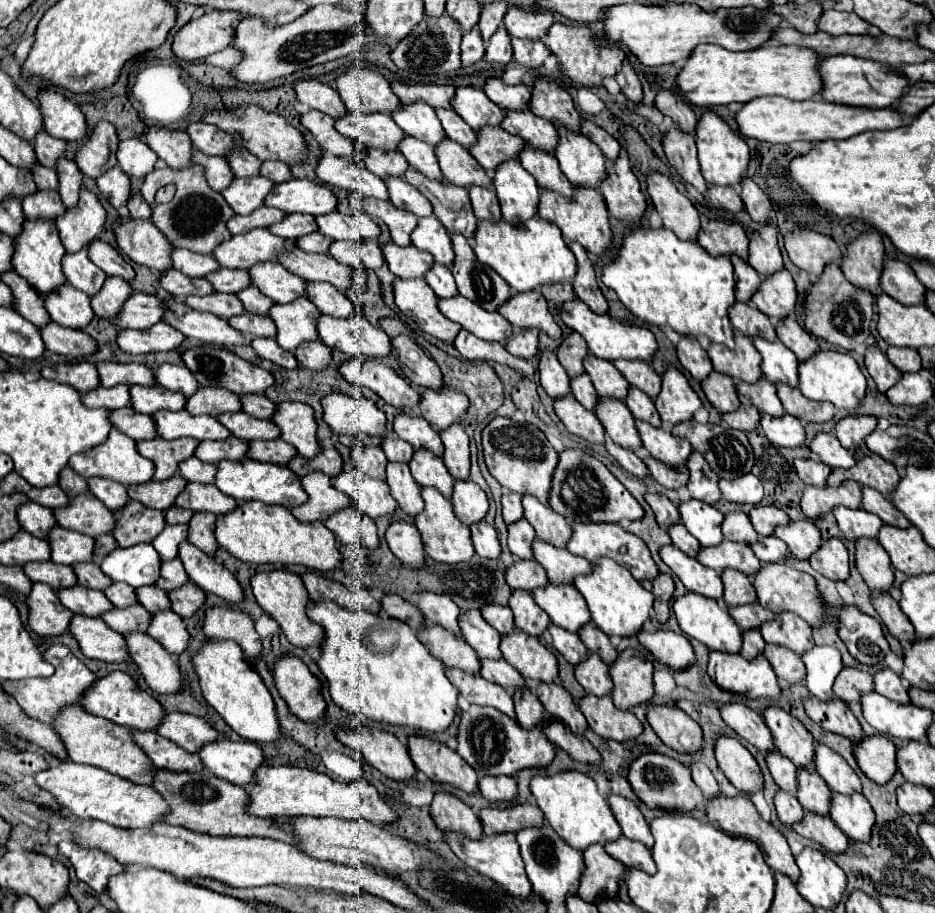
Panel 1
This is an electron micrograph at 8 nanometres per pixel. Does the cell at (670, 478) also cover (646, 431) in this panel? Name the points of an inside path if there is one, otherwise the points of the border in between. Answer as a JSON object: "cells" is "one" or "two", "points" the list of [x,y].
{"cells":"two","points":[[651,456],[653,456],[656,460],[662,461],[664,464],[667,464],[668,468],[676,469],[678,468],[678,466],[686,464]]}

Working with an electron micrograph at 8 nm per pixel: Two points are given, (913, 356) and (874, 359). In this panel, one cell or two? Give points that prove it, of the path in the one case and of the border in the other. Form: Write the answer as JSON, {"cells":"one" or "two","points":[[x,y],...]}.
{"cells":"two","points":[[886,353],[887,357],[889,358],[889,361],[891,361],[891,363],[895,365],[895,367],[899,369],[899,371],[902,373]]}

